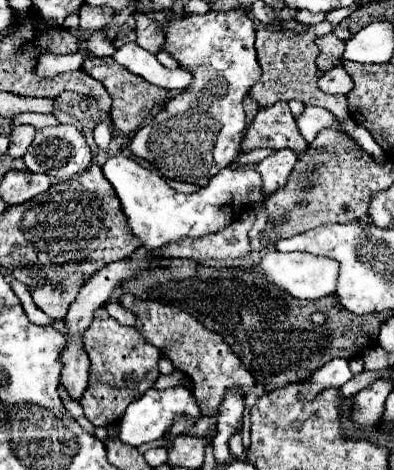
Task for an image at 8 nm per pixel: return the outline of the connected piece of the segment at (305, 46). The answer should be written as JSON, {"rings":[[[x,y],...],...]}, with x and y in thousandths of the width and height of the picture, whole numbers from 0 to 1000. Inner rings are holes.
{"rings":[[[835,45],[805,49],[805,53],[774,53],[774,66],[739,66],[739,62],[657,62],[647,70],[647,104],[652,104],[652,130],[668,147],[662,168],[632,189],[632,206],[657,219],[657,228],[688,228],[708,215],[739,215],[754,211],[774,223],[805,223],[825,228],[855,249],[886,249],[881,211],[876,202],[835,202],[820,198],[805,181],[810,172],[810,147],[799,138],[799,126],[810,117],[810,104],[799,96],[799,83],[815,74],[830,74],[845,66],[845,53]]]}

